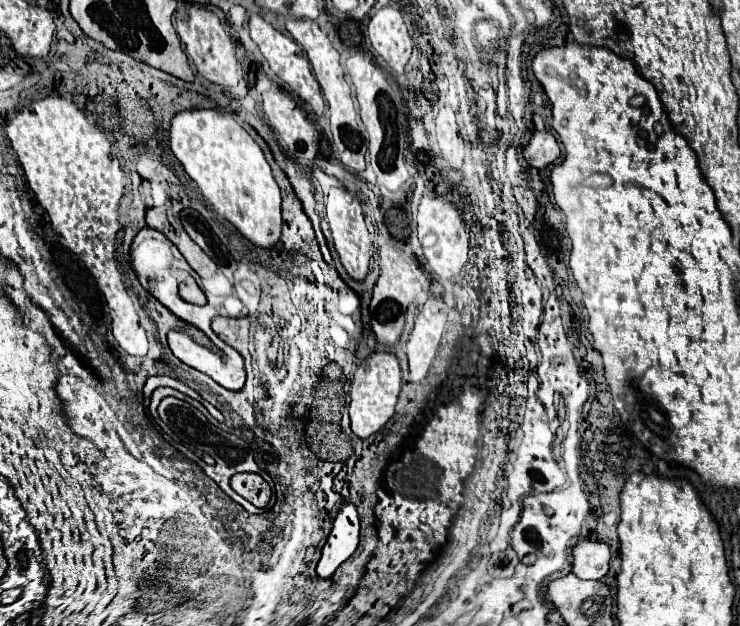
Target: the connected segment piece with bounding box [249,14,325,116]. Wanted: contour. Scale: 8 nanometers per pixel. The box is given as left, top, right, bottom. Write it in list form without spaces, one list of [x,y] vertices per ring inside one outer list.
[[[251,14],[249,16],[249,32],[251,32],[251,38],[253,42],[259,46],[261,54],[265,56],[265,60],[269,62],[271,70],[295,92],[299,94],[299,98],[303,98],[307,104],[311,104],[313,112],[317,116],[323,114],[323,108],[325,108],[325,102],[323,102],[323,96],[321,96],[321,88],[319,88],[319,82],[315,80],[313,72],[311,72],[311,64],[309,64],[309,58],[305,56],[303,48],[289,36],[281,34],[279,30],[275,30],[269,22],[265,22],[259,14]]]

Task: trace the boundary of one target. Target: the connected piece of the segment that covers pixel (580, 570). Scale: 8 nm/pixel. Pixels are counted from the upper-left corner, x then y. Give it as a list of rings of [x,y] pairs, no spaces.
[[[579,540],[573,548],[573,574],[581,580],[601,580],[609,570],[609,546],[593,540]]]

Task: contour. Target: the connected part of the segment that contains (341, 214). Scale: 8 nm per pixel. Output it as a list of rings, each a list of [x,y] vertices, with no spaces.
[[[343,186],[331,188],[329,194],[327,194],[327,198],[325,198],[325,216],[329,220],[333,242],[335,242],[335,250],[339,254],[339,260],[341,260],[343,268],[347,270],[347,274],[353,280],[365,280],[367,272],[371,270],[373,242],[371,242],[369,230],[367,230],[365,220],[363,220],[363,210],[361,210],[359,198],[353,196],[353,194],[349,194]]]

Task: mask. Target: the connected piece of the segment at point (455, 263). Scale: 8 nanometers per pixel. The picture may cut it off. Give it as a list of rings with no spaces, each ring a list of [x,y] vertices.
[[[425,196],[419,204],[417,212],[417,222],[419,222],[419,240],[423,246],[423,254],[437,278],[455,278],[459,276],[461,268],[467,262],[469,254],[469,236],[465,230],[465,224],[461,220],[461,214],[451,202],[445,202],[439,196]]]

